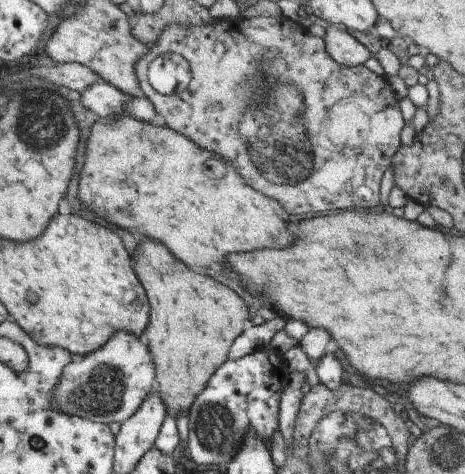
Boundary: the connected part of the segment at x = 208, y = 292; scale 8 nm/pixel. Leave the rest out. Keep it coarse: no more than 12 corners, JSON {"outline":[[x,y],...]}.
{"outline":[[159,240],[153,304],[158,392],[187,411],[247,330],[249,304]]}

